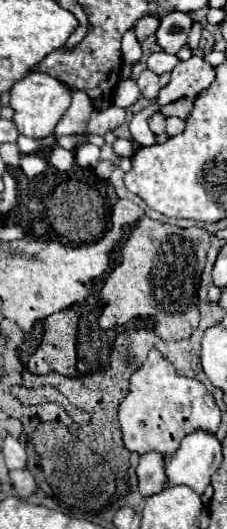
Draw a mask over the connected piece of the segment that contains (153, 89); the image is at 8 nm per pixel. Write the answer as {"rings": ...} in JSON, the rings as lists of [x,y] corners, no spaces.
{"rings":[[[142,71],[140,73],[140,77],[138,77],[138,87],[140,87],[140,91],[142,91],[142,95],[146,97],[146,99],[150,99],[150,101],[154,101],[156,97],[158,97],[158,91],[160,91],[160,83],[158,83],[158,75],[156,73],[152,73],[152,71]]]}

